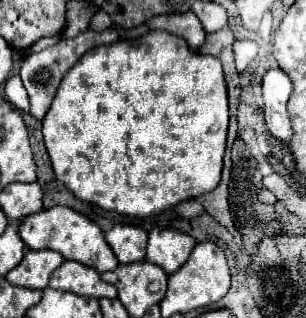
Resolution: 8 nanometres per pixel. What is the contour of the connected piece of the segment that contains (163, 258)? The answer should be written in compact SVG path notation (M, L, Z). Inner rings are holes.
M156 227L148 233L146 261L160 265L170 275L186 263L194 245L196 245L196 241L178 229L158 231L158 227Z

